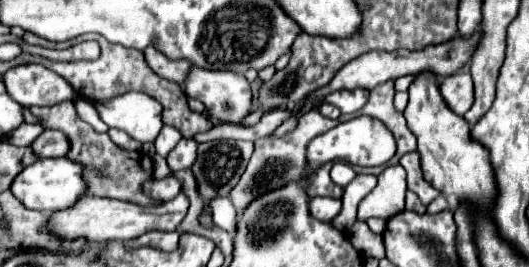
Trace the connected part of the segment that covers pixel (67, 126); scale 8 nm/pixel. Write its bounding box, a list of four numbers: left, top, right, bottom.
[31,102,163,206]

